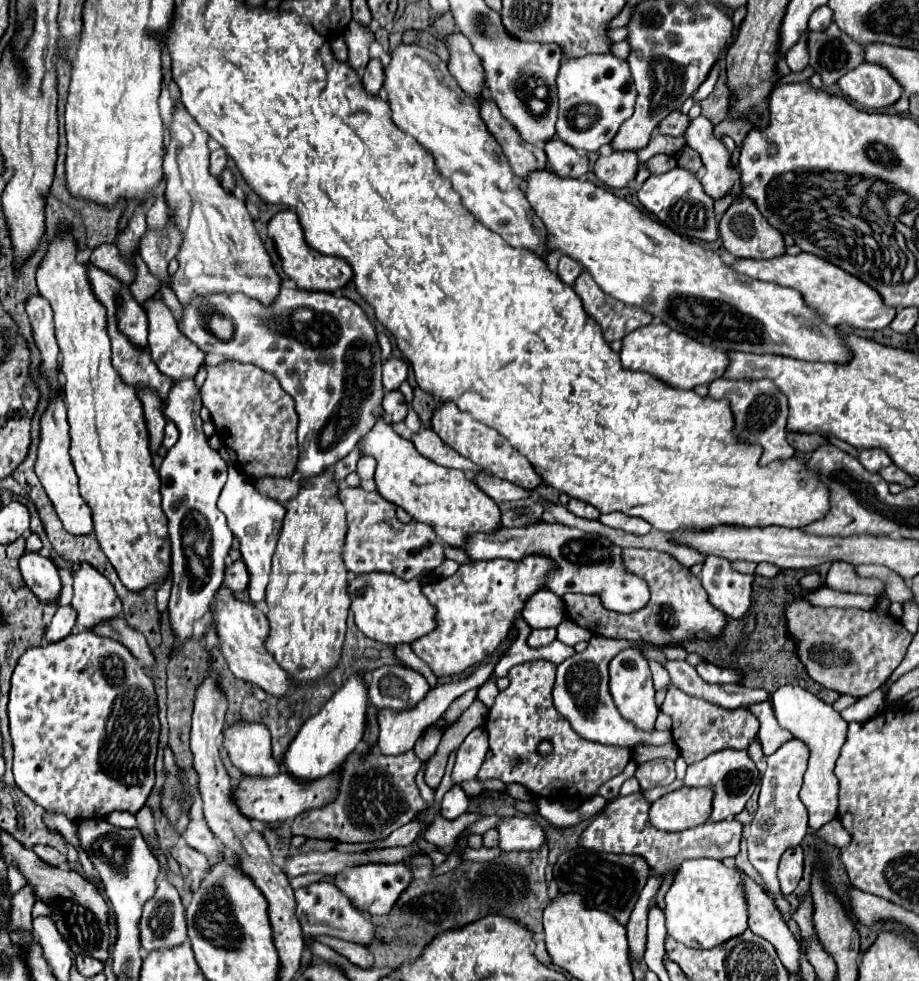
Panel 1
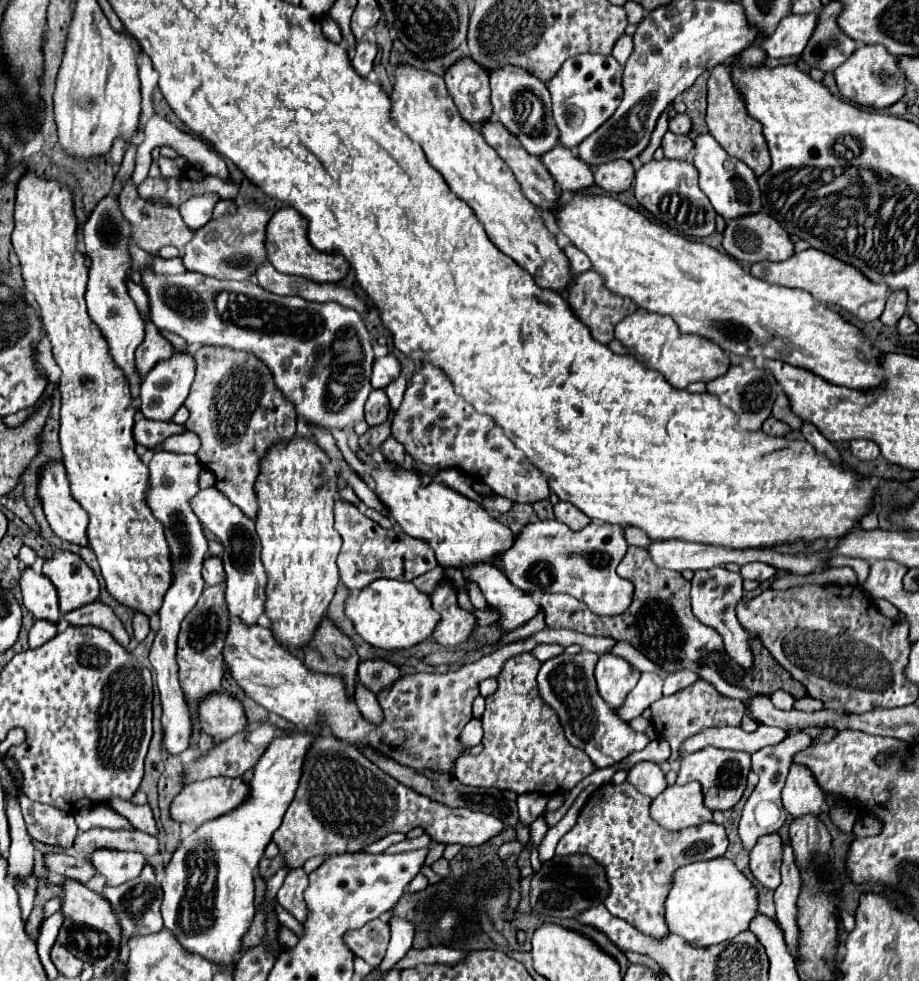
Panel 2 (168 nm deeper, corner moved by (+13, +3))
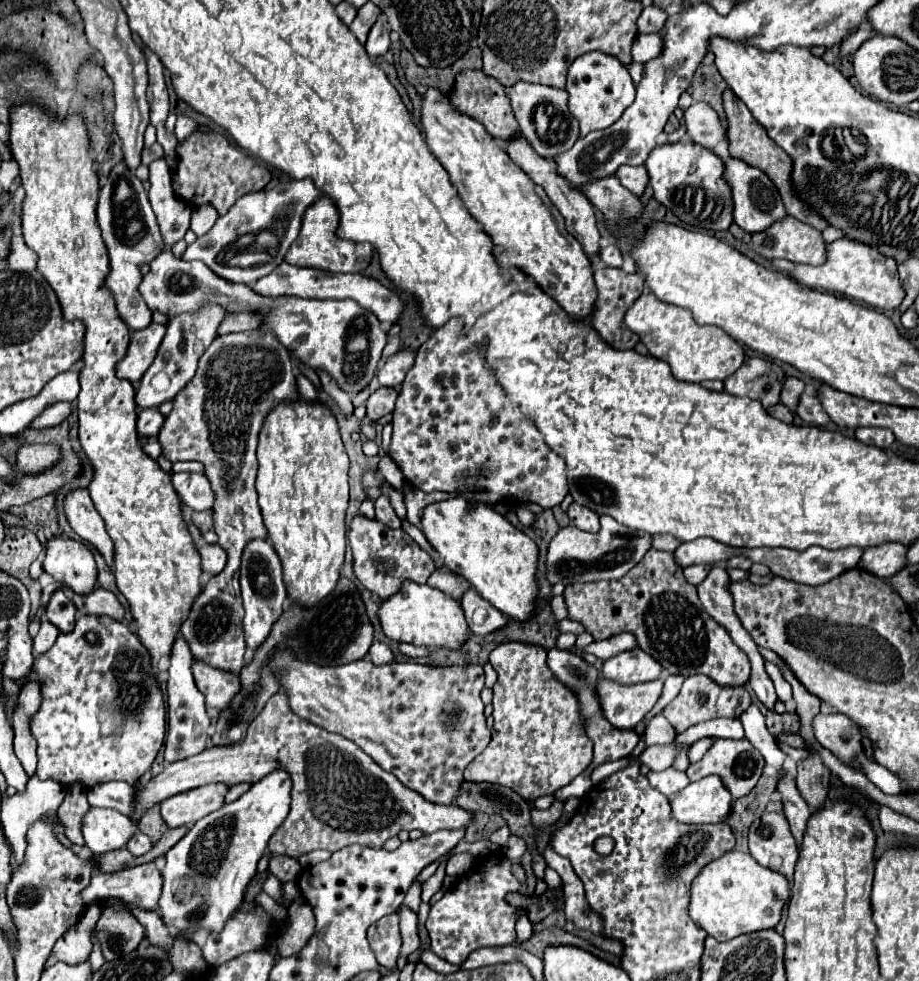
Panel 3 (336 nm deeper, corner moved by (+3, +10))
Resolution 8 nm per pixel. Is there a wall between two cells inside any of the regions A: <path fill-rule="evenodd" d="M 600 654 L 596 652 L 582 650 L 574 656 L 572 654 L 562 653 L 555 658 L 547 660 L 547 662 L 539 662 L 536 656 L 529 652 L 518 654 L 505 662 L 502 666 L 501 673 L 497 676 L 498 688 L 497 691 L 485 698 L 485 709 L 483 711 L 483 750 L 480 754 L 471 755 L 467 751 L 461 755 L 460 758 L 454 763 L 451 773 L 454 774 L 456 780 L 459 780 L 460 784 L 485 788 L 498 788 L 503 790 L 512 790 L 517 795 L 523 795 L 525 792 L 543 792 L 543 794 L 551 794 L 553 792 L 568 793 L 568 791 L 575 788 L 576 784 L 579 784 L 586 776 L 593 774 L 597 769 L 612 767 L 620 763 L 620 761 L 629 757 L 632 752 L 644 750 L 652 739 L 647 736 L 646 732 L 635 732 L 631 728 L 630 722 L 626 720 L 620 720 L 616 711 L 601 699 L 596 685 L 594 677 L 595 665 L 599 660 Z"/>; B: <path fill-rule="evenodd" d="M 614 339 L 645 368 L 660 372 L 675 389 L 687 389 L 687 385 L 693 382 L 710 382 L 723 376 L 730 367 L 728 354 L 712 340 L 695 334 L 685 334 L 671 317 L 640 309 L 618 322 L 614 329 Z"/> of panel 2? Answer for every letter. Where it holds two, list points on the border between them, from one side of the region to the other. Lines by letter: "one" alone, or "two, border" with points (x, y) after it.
A: two, border (541, 663), (536, 675), (538, 695), (556, 714), (566, 739), (578, 747), (598, 768)
B: one

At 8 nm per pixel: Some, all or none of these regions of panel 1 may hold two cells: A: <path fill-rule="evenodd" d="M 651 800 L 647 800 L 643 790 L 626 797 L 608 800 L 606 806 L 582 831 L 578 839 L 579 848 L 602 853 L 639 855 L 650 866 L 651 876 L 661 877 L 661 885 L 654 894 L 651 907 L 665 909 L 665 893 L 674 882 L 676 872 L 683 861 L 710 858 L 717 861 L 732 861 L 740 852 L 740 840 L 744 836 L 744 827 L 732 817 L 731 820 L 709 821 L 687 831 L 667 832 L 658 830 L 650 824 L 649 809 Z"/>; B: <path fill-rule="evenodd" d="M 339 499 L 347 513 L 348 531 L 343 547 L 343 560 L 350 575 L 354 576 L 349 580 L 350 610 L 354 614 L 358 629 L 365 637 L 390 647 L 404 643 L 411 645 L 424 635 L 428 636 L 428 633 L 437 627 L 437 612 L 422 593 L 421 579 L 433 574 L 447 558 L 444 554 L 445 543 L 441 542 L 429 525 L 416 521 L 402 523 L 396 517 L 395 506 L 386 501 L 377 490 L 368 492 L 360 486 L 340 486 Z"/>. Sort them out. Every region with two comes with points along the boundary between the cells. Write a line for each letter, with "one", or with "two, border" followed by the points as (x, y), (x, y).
A: one
B: two, border (354, 576), (372, 571), (380, 571), (396, 574), (406, 580), (414, 578), (420, 580)

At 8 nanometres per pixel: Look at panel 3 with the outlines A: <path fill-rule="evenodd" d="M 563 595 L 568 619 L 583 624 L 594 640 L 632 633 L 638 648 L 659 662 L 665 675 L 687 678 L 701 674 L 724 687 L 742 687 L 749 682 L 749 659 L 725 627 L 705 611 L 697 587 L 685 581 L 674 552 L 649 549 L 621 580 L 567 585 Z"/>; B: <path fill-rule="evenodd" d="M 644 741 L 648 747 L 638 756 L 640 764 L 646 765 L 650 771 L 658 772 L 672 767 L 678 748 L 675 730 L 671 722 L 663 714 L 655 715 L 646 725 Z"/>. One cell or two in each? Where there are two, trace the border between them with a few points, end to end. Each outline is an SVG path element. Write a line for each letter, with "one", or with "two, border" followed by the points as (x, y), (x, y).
A: one
B: two, border (676, 744), (662, 744), (648, 746)

